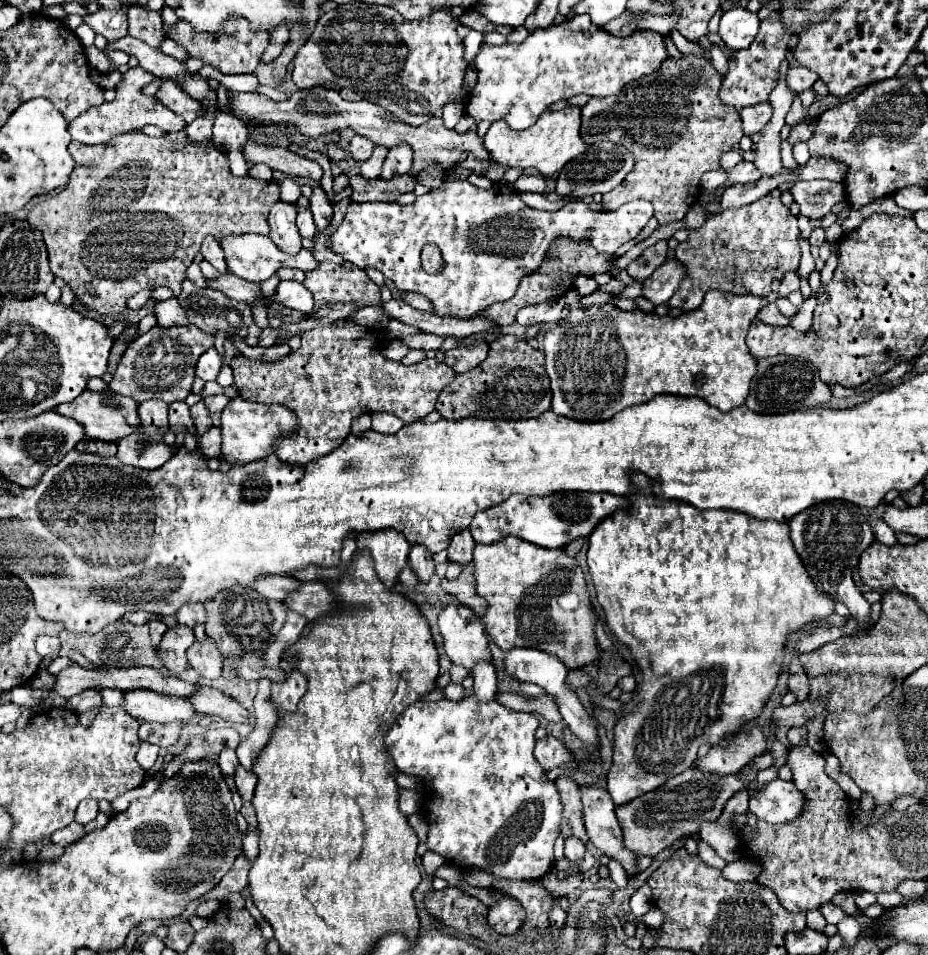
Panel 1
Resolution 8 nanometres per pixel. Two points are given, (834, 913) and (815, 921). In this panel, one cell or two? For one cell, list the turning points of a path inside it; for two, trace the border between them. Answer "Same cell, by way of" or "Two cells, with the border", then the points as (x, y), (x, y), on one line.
Two cells, with the border (819, 909), (821, 911), (821, 914), (825, 917), (827, 924)

